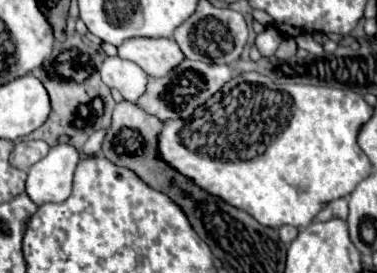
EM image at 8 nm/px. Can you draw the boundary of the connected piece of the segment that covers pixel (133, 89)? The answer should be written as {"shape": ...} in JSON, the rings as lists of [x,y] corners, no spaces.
{"shape":[[[107,57],[101,67],[101,77],[105,85],[119,89],[123,99],[129,103],[137,103],[139,97],[145,95],[149,83],[149,75],[139,65],[121,57]]]}

